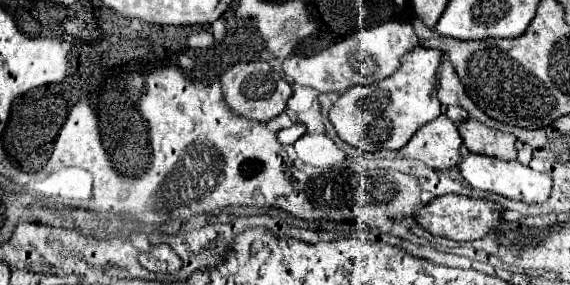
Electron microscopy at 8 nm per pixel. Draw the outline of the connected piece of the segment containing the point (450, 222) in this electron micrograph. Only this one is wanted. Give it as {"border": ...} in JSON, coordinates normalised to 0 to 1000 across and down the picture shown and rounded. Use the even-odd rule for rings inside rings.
{"border":[[[782,681],[782,688],[768,688],[754,716],[740,723],[733,737],[733,751],[726,758],[726,772],[761,828],[779,828],[789,842],[818,849],[818,842],[839,842],[839,835],[853,828],[863,793],[877,786],[877,772],[881,772],[877,751],[881,751],[881,730],[870,709],[832,702],[832,695],[807,688],[807,681]]]}

